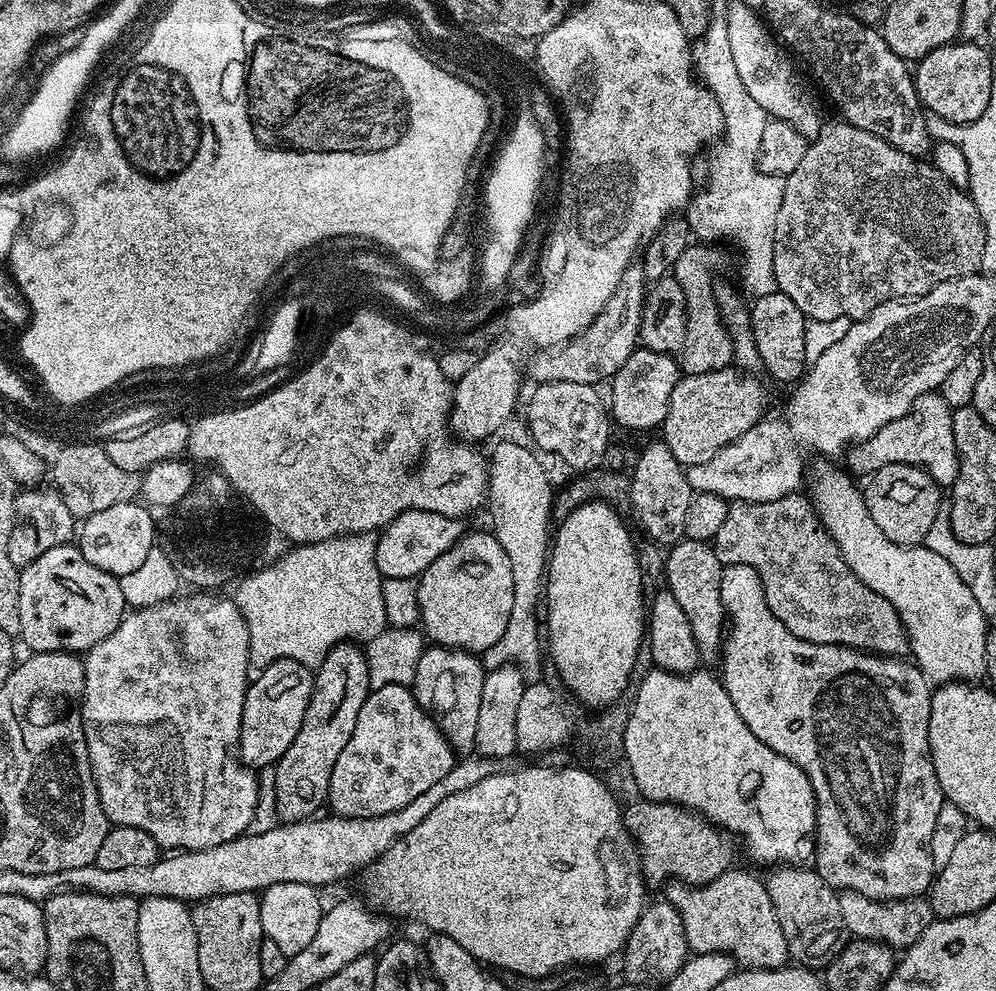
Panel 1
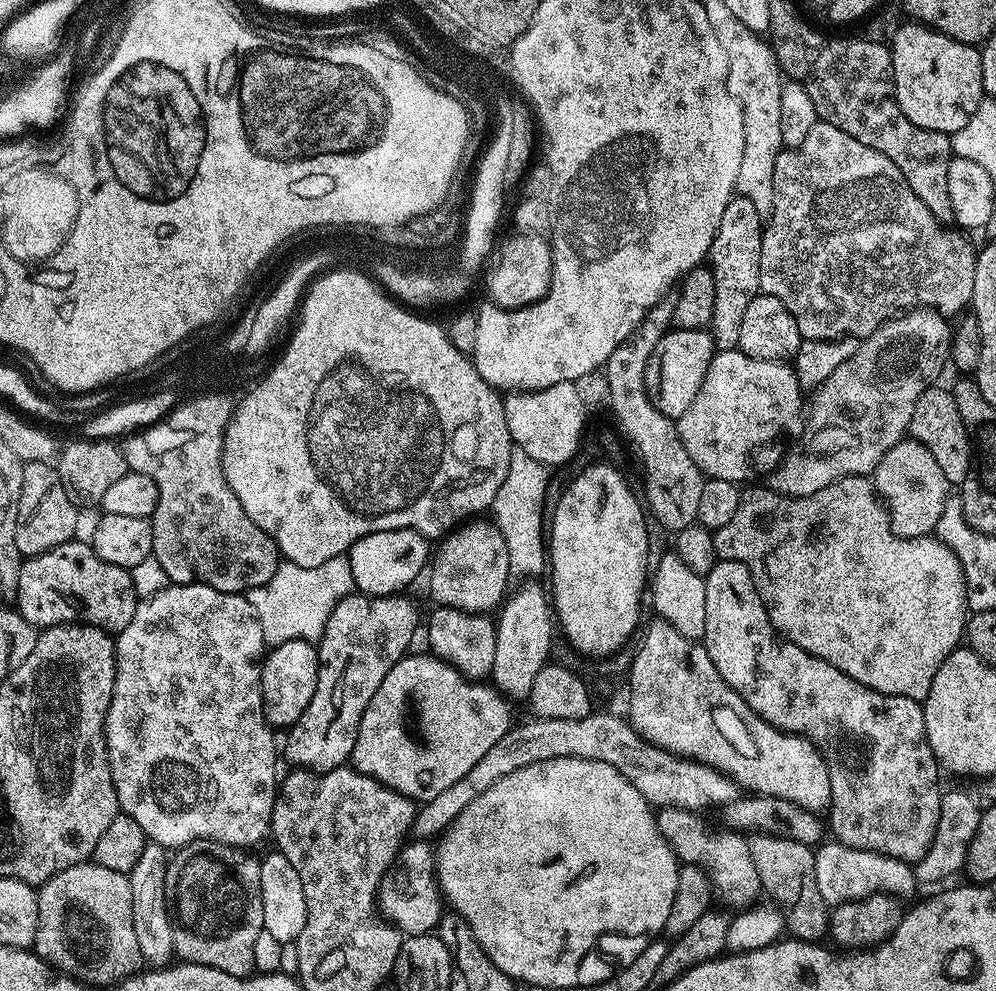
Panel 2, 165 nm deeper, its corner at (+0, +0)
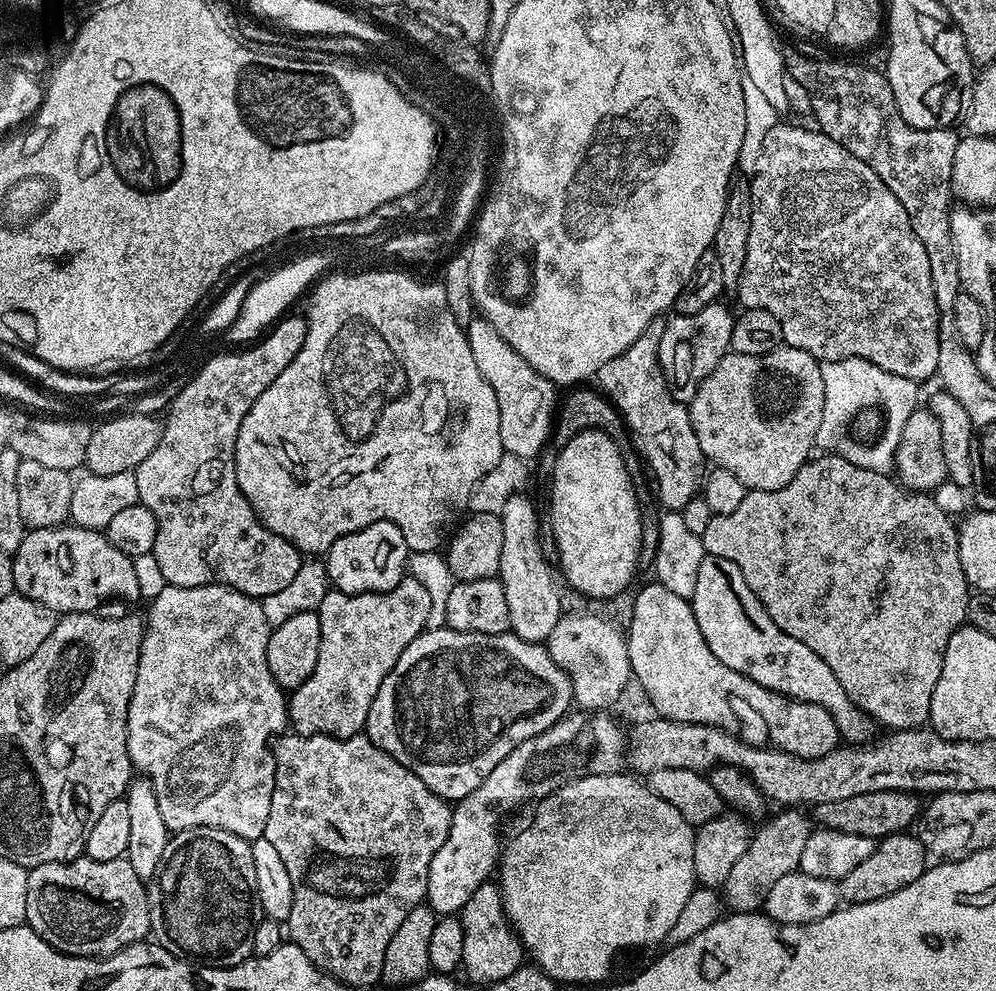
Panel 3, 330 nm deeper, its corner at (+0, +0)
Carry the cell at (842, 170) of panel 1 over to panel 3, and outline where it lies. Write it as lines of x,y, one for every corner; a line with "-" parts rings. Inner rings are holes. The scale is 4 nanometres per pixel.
778,122
764,134
760,143
760,151
756,154
756,169
750,173
752,185
752,209
750,210
750,238
746,238
746,262
736,285
735,295
740,295
745,309
761,308
774,318
778,318
778,326
782,330
782,341
787,347
806,350
806,354
821,362
841,360
857,356
866,362
872,362
882,370
895,376
910,378
917,382
933,379
938,366
938,346
940,345
940,311
934,298
934,282
930,278
930,258
926,258
926,246
918,242
914,230
910,226
910,218
906,210
902,210
902,202
890,194
890,186
862,162
862,158
854,158
846,146
834,142
824,132
812,128
795,128
792,124

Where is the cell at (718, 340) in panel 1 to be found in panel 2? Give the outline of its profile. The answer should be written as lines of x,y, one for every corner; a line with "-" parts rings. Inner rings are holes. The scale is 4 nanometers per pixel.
733,195
726,210
722,210
722,222
718,222
708,252
706,264
712,267
710,275
710,333
713,345
720,350
732,350
738,345
738,330
742,328
742,314
746,306
760,292
760,233
762,212
750,198

